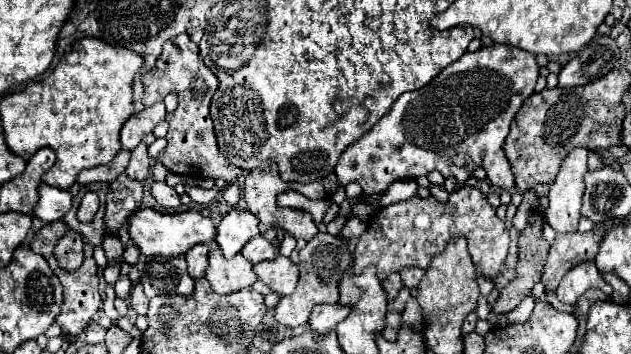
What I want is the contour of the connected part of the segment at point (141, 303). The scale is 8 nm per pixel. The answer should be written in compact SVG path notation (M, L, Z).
M136 284L136 286L132 288L132 294L130 294L130 306L132 306L138 314L146 314L148 302L150 302L150 300L144 296L142 284Z

